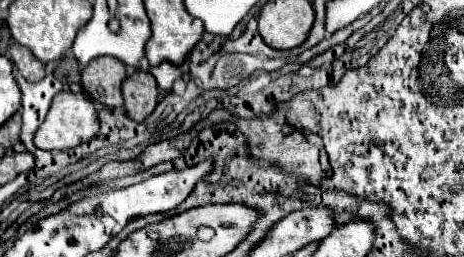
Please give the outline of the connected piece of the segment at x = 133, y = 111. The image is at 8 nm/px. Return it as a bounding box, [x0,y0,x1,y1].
[123,70,157,122]

